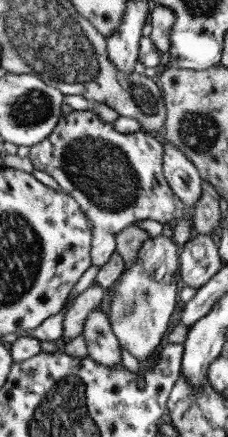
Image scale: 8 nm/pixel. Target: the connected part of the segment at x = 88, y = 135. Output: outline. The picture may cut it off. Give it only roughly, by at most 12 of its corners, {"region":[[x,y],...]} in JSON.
{"region":[[92,111],[62,115],[30,147],[92,223],[91,265],[143,219],[184,203],[150,131]]}

